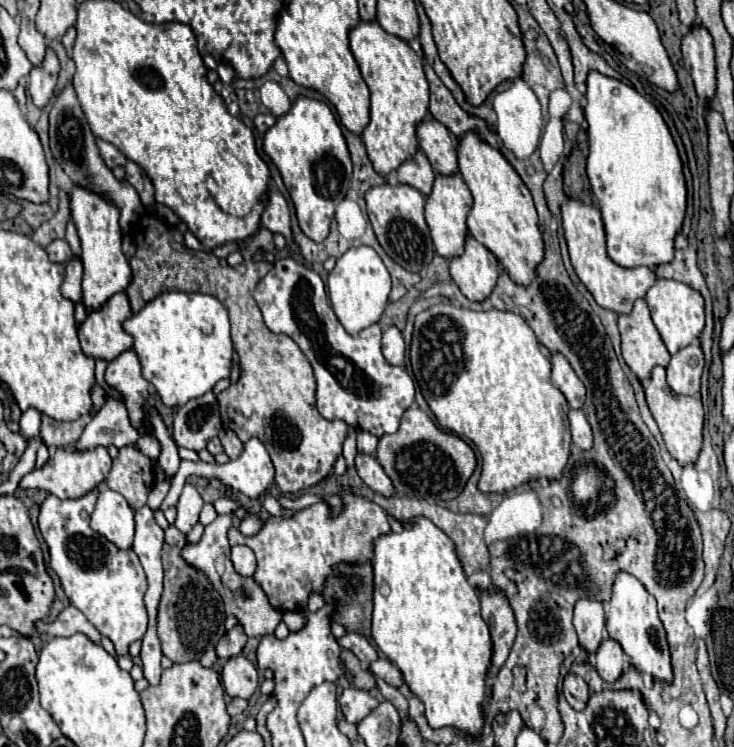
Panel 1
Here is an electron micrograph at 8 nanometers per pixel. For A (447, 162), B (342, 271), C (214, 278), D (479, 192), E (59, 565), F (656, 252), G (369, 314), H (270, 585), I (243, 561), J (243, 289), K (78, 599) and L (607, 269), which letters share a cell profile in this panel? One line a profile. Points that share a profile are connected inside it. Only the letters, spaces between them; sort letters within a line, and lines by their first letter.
A
B G
C J
D
E K
F
H
I
L

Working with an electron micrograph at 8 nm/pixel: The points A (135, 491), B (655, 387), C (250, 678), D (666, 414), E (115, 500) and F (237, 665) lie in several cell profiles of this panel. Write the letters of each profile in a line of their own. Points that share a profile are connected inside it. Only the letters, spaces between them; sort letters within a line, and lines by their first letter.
A
B D
C F
E

